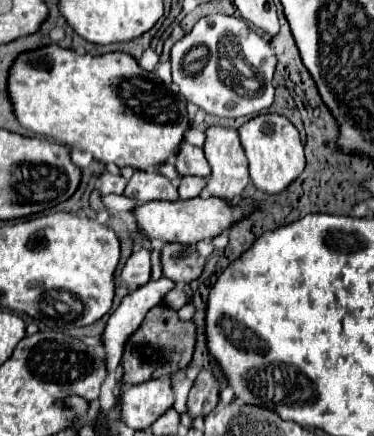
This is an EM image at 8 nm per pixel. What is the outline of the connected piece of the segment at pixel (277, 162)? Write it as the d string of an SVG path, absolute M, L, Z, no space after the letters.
M257 115L251 121L247 121L243 127L239 127L241 145L245 149L245 155L249 159L249 173L251 181L257 189L265 193L279 193L287 189L303 171L305 167L305 155L303 155L303 143L299 137L299 131L281 115Z

